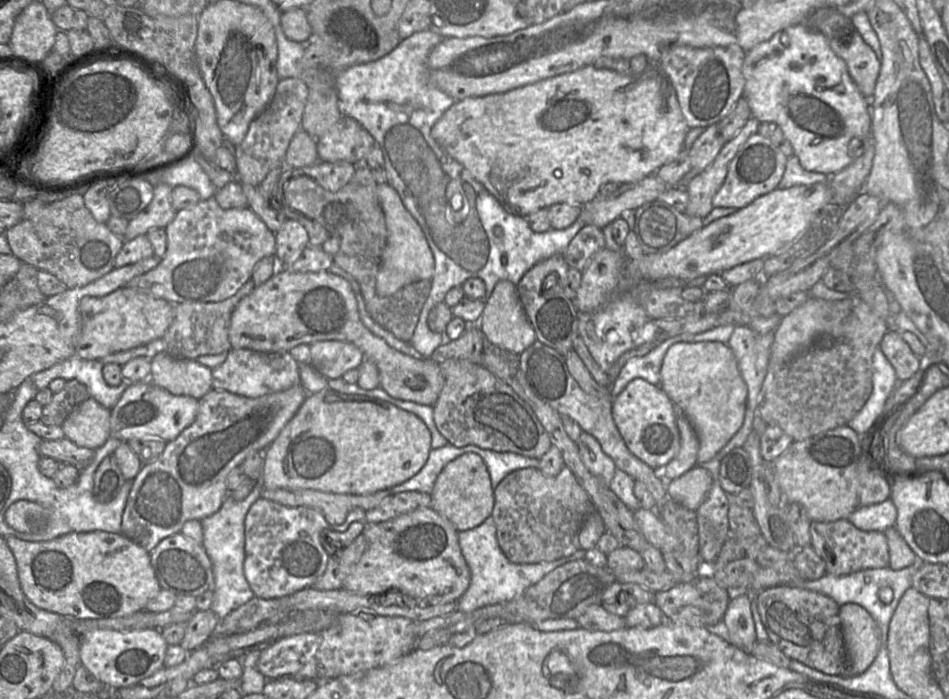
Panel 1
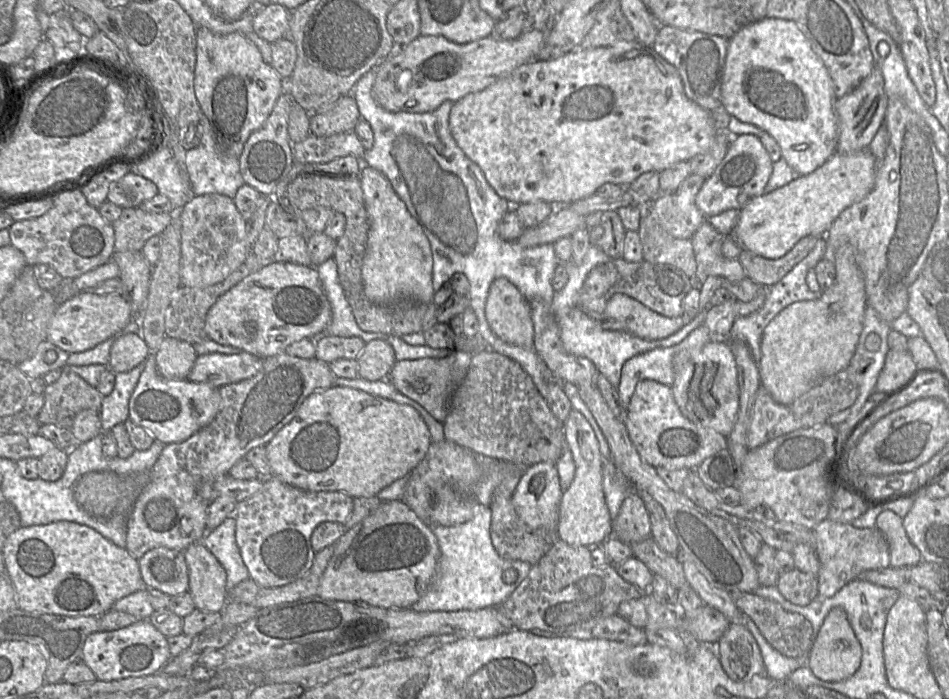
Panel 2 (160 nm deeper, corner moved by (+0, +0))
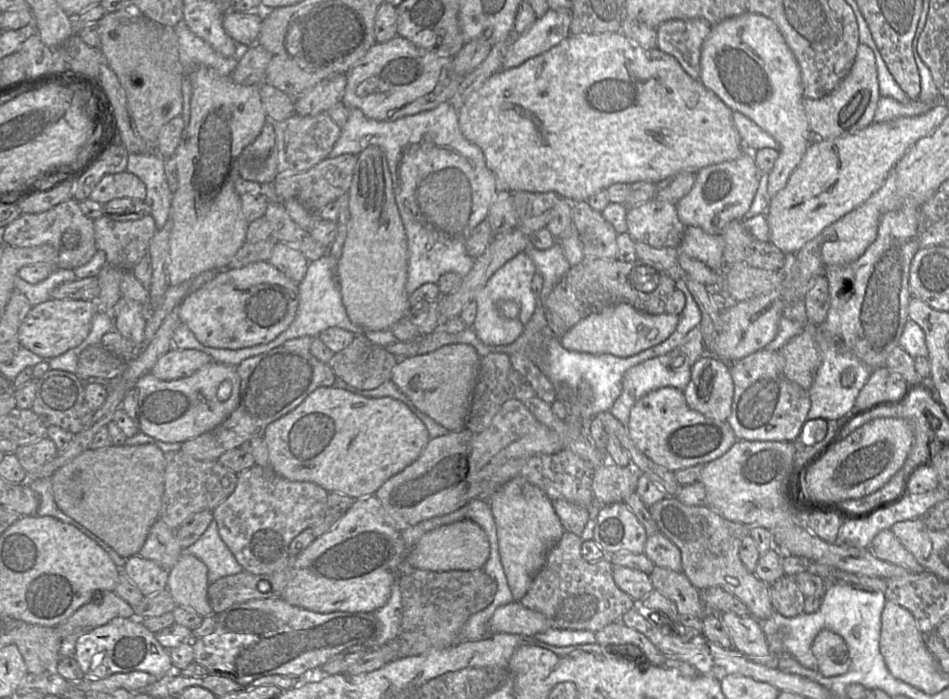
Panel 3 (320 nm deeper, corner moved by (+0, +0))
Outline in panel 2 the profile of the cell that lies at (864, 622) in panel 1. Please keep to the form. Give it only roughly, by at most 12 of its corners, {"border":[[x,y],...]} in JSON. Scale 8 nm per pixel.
{"border":[[833,608],[808,667],[839,682],[858,670],[862,648],[846,612]]}

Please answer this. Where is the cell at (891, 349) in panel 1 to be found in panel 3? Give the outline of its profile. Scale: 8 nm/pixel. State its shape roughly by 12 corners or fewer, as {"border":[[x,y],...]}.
{"border":[[886,365],[873,369],[853,411],[896,405],[904,378]]}

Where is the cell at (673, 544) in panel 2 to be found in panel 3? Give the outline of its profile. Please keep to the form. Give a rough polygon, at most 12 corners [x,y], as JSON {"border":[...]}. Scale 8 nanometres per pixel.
{"border":[[660,531],[644,554],[655,566],[682,572],[679,548]]}

